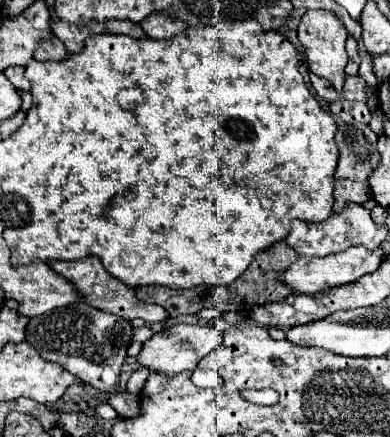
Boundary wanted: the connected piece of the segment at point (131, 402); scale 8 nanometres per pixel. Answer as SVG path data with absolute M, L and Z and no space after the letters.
M114 392L114 394L110 394L108 404L110 404L122 418L134 418L134 416L138 416L140 400L138 400L136 394L130 394L130 392Z

